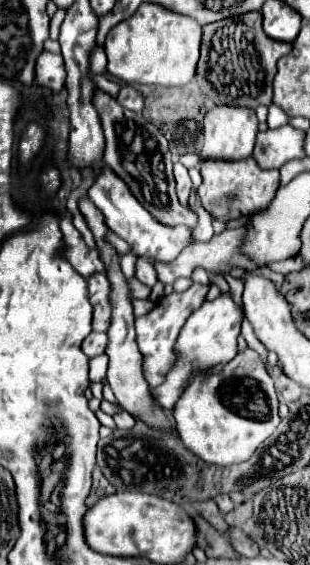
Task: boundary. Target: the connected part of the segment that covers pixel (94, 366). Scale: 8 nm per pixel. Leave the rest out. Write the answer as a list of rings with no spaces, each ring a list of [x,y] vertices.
[[[103,353],[89,359],[89,379],[92,382],[101,382],[106,377],[106,372],[108,368],[108,356]]]

